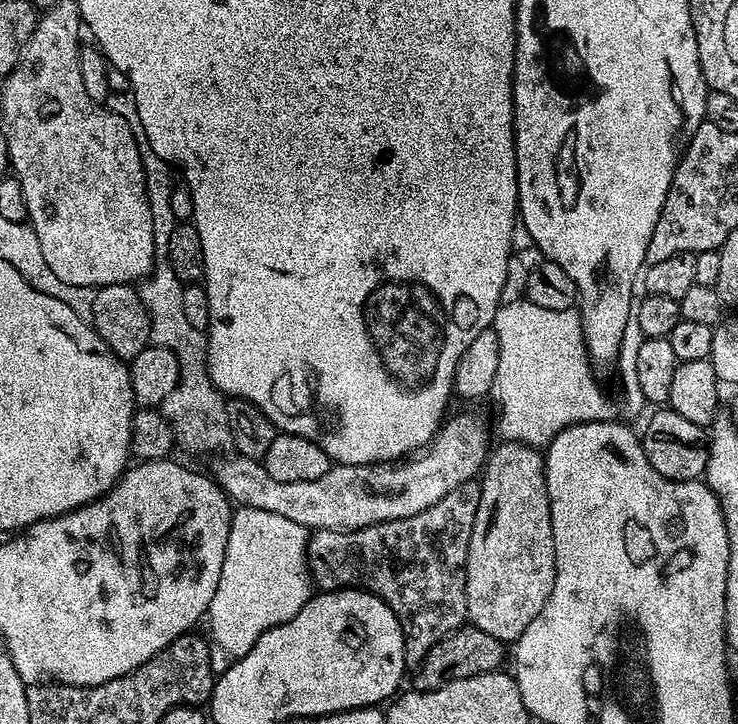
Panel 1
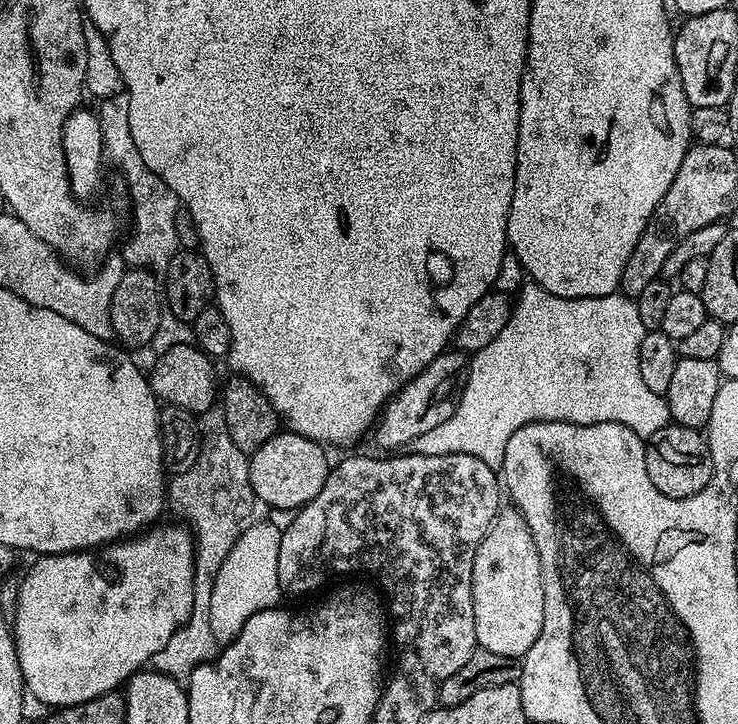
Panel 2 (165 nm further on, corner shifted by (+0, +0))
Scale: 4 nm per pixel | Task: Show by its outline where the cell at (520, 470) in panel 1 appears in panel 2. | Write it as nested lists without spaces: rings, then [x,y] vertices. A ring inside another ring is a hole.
[[[515,506],[501,507],[496,515],[492,529],[482,538],[478,550],[474,554],[474,570],[472,571],[472,597],[474,598],[474,634],[477,645],[490,654],[502,654],[511,660],[520,660],[534,642],[538,642],[538,634],[542,634],[544,621],[544,591],[542,590],[542,566],[538,558],[538,546],[534,546],[534,538]]]

